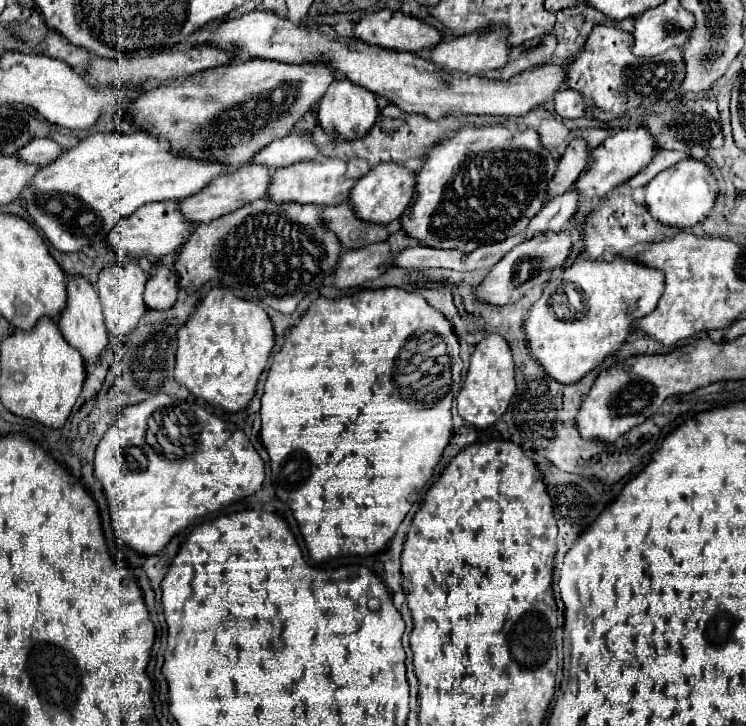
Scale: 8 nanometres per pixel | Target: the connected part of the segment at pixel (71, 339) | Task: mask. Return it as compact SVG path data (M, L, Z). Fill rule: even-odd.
M69 277L67 279L67 307L65 311L59 315L59 331L63 333L63 337L67 339L67 343L71 343L71 347L75 347L81 357L83 357L83 363L85 365L93 365L99 361L101 353L107 349L107 329L105 329L105 323L103 323L103 315L101 315L101 303L99 303L99 297L97 297L97 291L95 287L83 279L83 277Z

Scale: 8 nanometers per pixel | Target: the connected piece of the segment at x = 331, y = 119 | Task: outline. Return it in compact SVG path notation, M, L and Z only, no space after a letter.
M349 79L333 81L329 85L327 93L323 95L323 99L317 103L317 121L319 121L319 127L327 135L341 135L347 141L361 139L377 123L377 117L379 117L377 97L371 91L367 91L365 87L351 83Z

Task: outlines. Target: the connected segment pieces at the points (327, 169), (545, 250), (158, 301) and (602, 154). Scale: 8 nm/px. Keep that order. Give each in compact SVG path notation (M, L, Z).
M325 159L325 161L301 161L289 167L273 169L267 199L275 203L309 203L327 207L333 203L347 203L347 195L351 187L355 185L355 179L349 179L345 175L345 161L343 159Z
M571 225L563 233L547 233L547 235L535 235L523 243L519 243L515 249L511 249L507 255L503 255L491 271L485 275L485 279L473 289L473 295L481 303L491 305L507 305L519 301L533 285L545 283L553 271L553 267L565 265L565 261L571 255L571 247L581 243L581 235L575 225Z
M159 267L155 277L145 283L145 303L149 309L165 311L177 301L177 275L167 267Z
M645 127L617 131L615 135L607 137L599 147L589 151L587 167L575 181L575 189L579 191L581 199L603 199L611 189L619 187L635 173L639 173L651 161L653 155L655 155L655 141L651 139Z

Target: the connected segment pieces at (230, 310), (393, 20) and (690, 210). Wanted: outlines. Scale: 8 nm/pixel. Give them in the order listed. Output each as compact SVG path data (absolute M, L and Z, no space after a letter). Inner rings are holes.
M211 289L179 331L175 381L209 405L237 413L255 395L257 381L269 361L273 345L273 325L259 303L239 299L225 289Z
M391 9L359 17L353 27L353 37L369 45L411 53L441 43L441 35L437 29L415 17L407 17L401 11Z
M681 159L669 169L661 171L645 185L645 207L649 213L663 225L675 229L691 229L697 223L703 223L707 211L713 209L717 199L717 181L703 161Z

